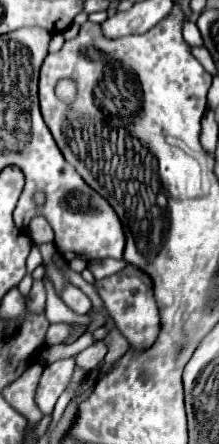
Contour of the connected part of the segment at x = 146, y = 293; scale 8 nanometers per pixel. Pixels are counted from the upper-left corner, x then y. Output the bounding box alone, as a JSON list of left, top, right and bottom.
[95,266,159,348]

